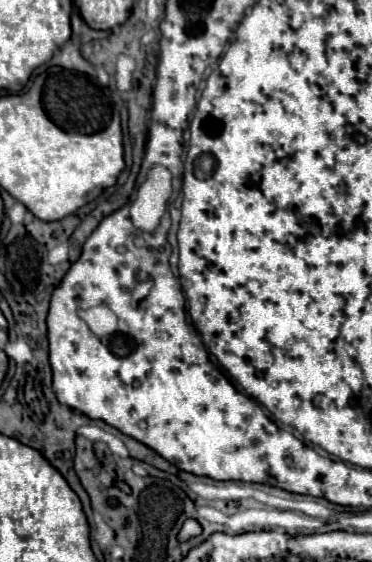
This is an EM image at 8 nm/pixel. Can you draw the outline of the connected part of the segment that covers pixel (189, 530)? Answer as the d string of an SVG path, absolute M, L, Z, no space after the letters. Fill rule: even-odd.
M191 519L191 521L185 521L183 529L179 531L179 539L185 541L185 539L189 539L189 537L193 537L193 535L199 535L199 533L201 533L201 525Z

